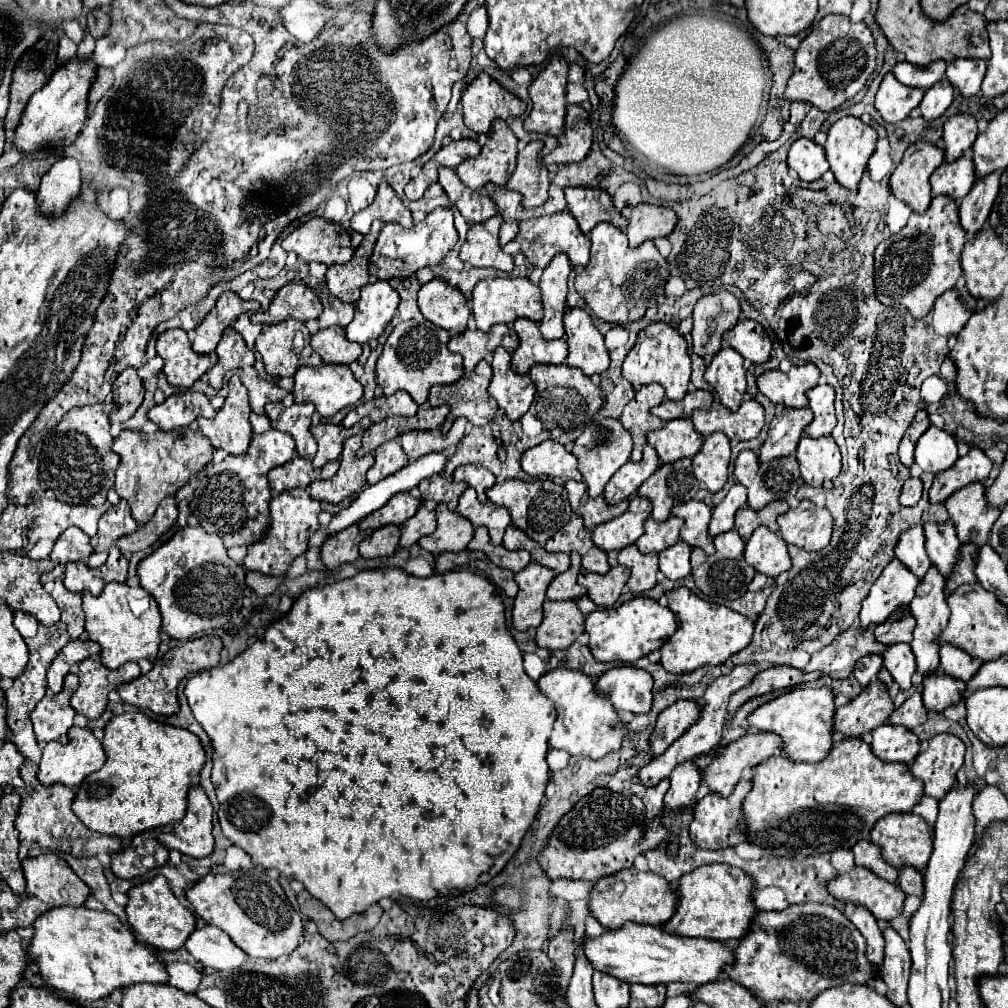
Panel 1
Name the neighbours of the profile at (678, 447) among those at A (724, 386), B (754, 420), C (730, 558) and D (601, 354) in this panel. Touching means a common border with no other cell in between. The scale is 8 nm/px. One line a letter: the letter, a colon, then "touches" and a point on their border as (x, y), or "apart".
A: apart
B: touches (695, 429)
C: apart
D: apart

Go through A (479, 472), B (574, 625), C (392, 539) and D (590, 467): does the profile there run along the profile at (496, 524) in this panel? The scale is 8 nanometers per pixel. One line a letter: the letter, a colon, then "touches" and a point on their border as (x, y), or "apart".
A: touches (476, 495)
B: apart
C: apart
D: apart

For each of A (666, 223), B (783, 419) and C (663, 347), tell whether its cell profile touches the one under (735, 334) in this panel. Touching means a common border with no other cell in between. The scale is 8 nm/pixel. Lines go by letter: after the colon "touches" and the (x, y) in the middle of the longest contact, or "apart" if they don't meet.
A: apart
B: apart
C: apart

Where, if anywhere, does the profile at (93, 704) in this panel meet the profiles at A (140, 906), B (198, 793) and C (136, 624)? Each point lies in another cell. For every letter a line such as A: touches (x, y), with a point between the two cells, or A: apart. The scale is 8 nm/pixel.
A: apart
B: apart
C: touches (117, 667)

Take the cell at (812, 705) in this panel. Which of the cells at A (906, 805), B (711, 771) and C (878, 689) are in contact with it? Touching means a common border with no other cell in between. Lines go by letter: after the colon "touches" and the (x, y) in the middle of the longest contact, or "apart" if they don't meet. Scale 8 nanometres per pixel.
A: touches (811, 762)
B: touches (772, 733)
C: touches (833, 719)

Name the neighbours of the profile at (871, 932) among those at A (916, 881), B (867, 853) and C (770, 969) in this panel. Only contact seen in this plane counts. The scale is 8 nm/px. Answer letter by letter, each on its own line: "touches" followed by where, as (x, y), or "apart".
A: apart
B: apart
C: touches (865, 943)

